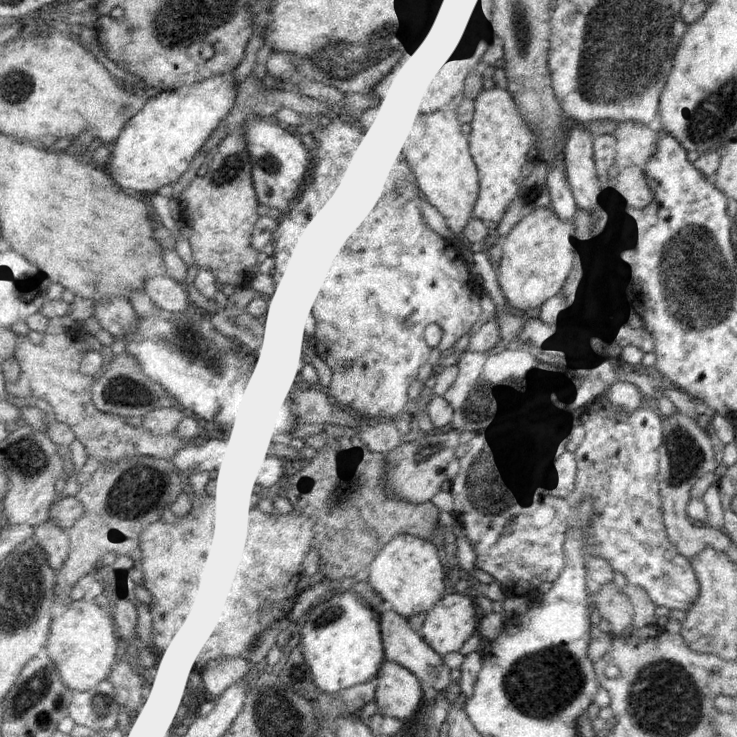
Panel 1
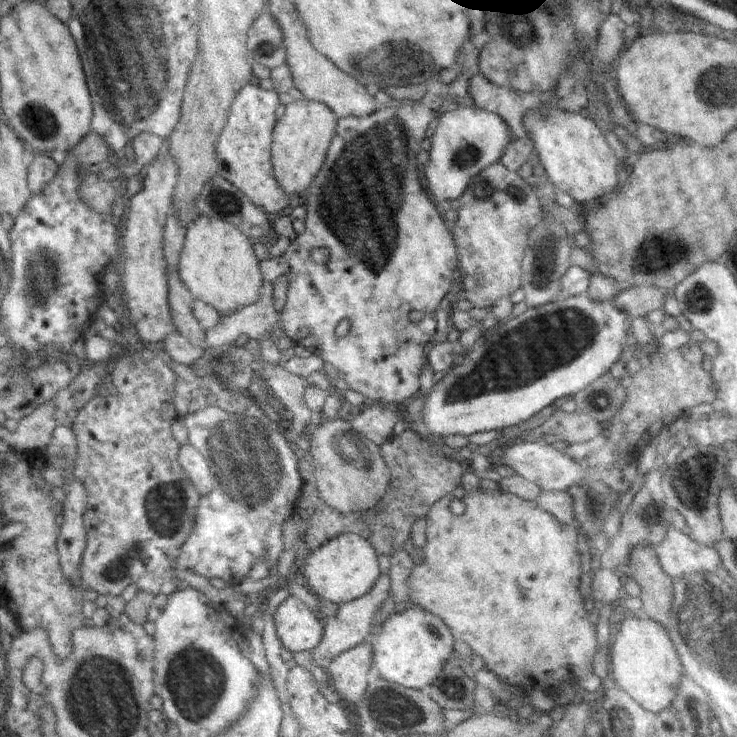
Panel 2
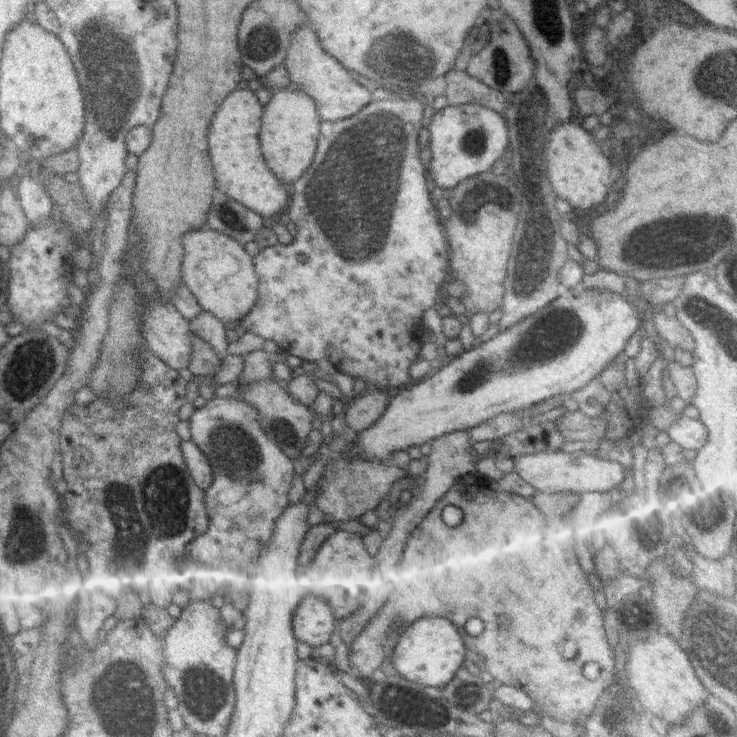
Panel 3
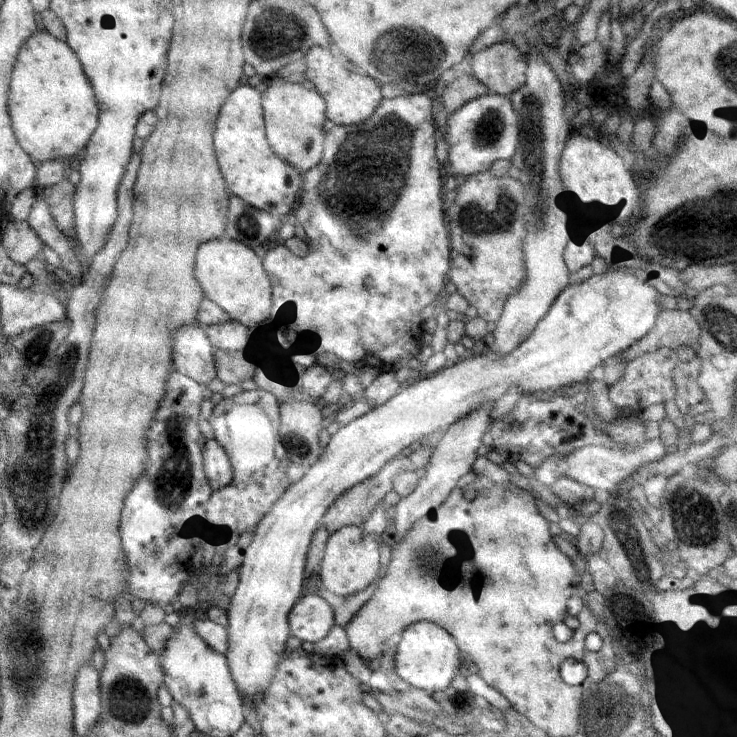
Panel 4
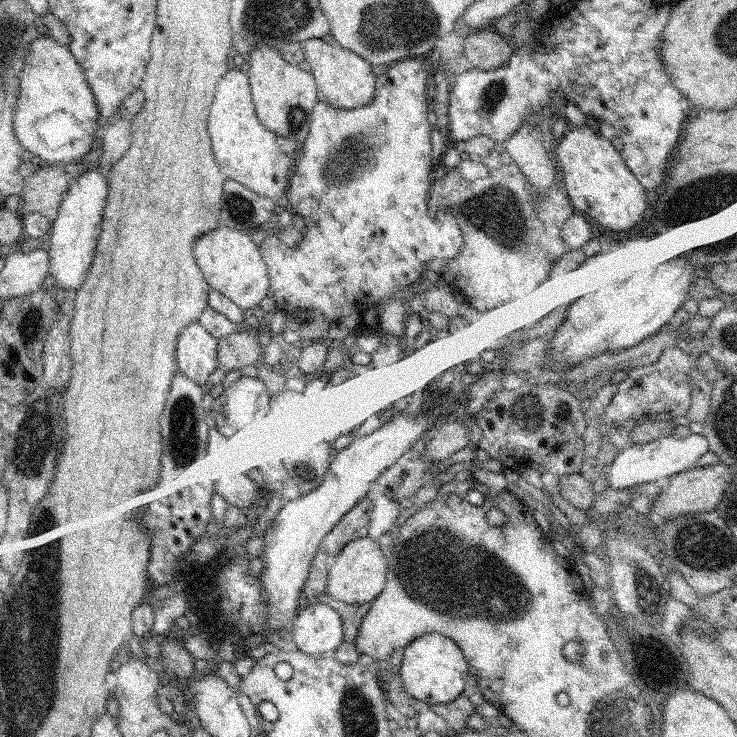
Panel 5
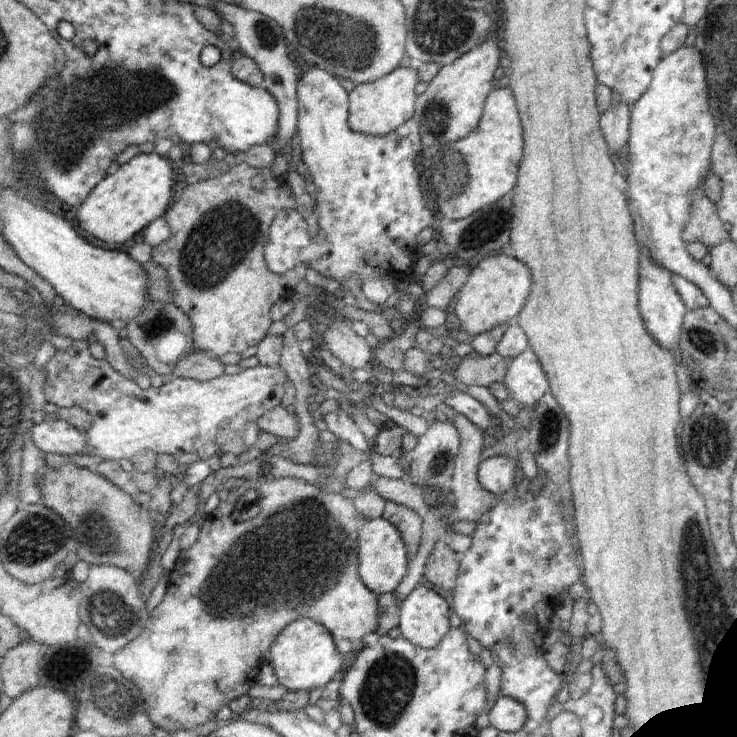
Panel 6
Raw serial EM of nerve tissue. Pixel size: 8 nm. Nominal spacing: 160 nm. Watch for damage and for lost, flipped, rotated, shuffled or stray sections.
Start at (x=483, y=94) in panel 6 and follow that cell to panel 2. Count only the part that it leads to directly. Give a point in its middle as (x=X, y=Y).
(x=303, y=139)

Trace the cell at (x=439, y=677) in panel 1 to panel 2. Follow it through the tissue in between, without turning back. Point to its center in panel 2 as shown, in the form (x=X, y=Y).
(x=351, y=627)

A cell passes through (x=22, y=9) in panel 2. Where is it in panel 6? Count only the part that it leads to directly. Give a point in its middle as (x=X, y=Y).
(x=670, y=129)

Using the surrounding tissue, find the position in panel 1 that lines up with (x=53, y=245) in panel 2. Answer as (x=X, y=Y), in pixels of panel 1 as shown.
(x=686, y=246)

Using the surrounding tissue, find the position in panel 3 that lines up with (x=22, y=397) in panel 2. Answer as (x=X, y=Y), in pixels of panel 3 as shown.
(x=14, y=398)

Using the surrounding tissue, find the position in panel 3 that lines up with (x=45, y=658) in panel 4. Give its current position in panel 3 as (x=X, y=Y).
(x=53, y=657)

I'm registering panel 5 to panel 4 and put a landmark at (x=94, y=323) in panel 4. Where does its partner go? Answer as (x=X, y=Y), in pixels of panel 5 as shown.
(x=85, y=302)

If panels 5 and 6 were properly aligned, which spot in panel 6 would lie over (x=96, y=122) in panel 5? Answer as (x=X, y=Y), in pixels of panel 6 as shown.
(x=636, y=132)

